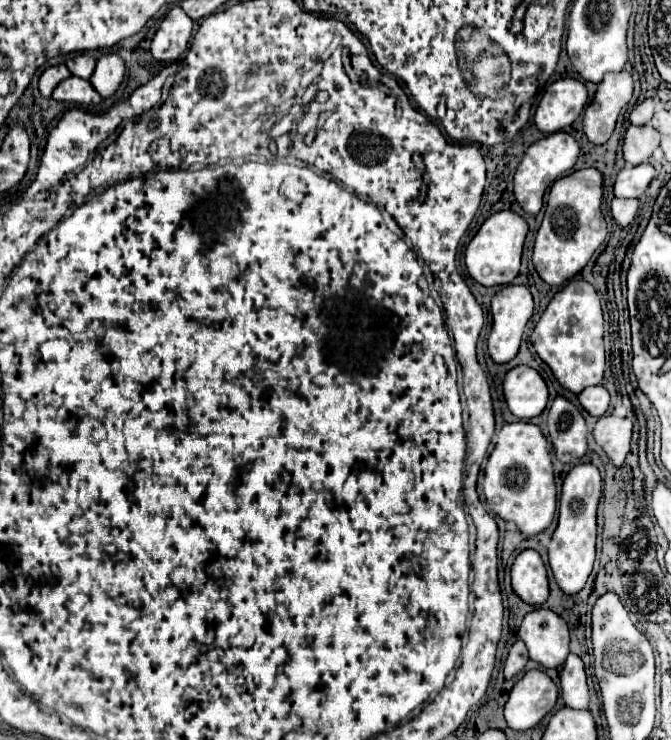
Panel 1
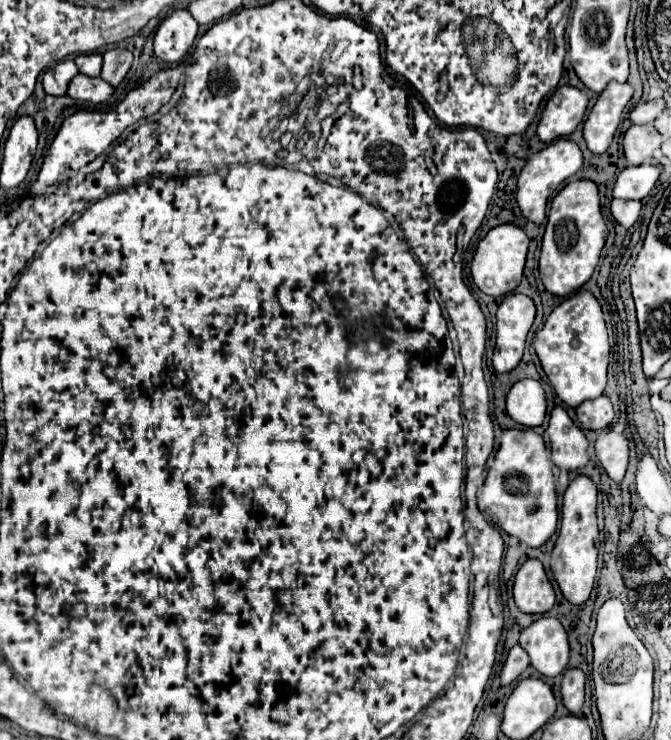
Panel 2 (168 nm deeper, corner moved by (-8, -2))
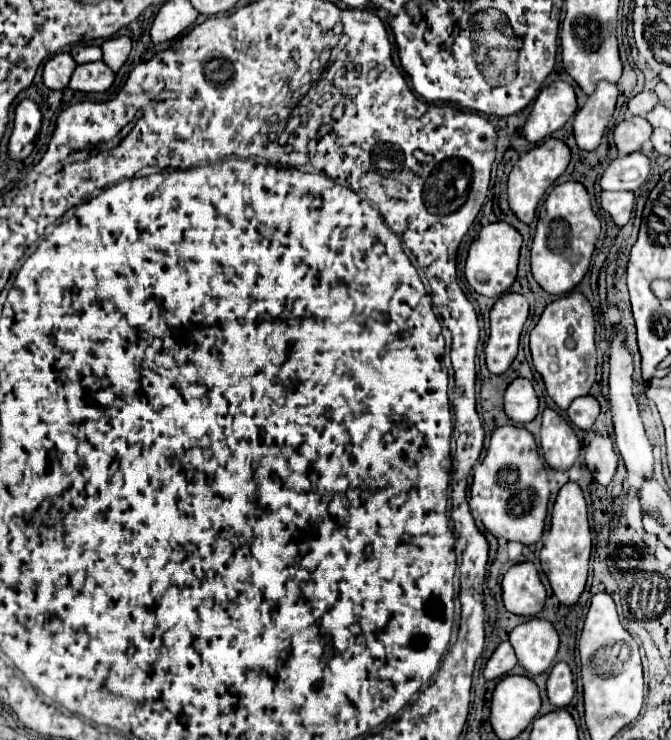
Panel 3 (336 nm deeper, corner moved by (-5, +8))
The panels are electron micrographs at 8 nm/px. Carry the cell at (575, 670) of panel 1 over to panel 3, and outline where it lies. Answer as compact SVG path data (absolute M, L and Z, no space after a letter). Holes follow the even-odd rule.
M558 662L552 668L548 682L546 682L548 700L558 708L566 708L572 702L574 692L576 692L576 688L574 688L574 678L572 678L570 666L566 662Z

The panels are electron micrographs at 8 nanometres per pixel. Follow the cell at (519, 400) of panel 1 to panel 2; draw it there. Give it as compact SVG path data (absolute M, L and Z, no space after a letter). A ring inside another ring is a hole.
M525 378L511 386L507 394L507 414L515 422L527 428L535 428L545 420L545 412L547 412L547 396L537 380Z

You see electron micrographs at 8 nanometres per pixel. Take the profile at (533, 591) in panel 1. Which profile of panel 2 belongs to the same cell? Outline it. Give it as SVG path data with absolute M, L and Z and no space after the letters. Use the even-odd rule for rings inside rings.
M527 560L519 568L513 584L513 596L517 608L527 614L545 614L553 608L555 590L539 560Z

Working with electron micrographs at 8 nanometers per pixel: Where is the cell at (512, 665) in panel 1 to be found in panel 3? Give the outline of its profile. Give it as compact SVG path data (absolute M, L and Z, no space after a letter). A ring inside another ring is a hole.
M502 642L490 656L482 674L486 680L494 680L494 678L506 676L514 666L516 666L516 654L508 642Z

